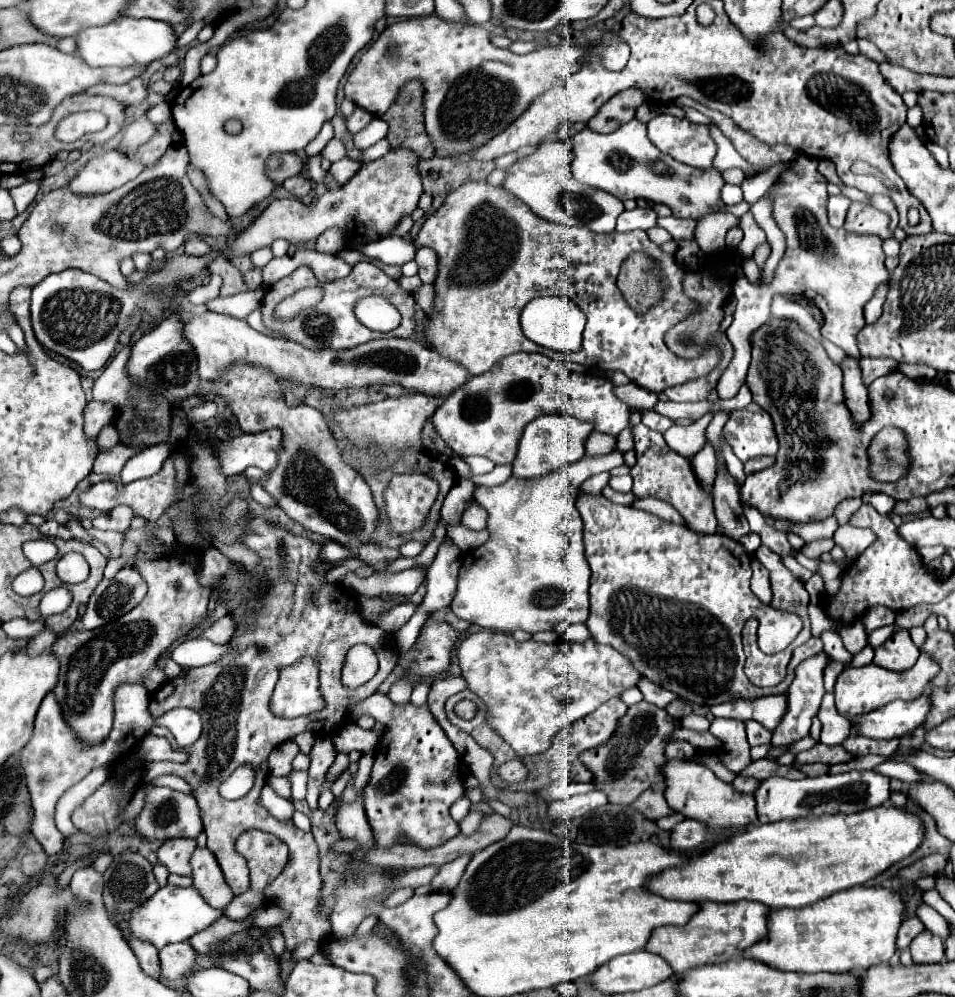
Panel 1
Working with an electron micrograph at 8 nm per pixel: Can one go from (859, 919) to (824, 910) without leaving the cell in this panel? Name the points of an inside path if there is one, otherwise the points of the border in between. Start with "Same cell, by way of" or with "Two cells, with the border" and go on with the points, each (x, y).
Same cell, by way of (842, 913)

